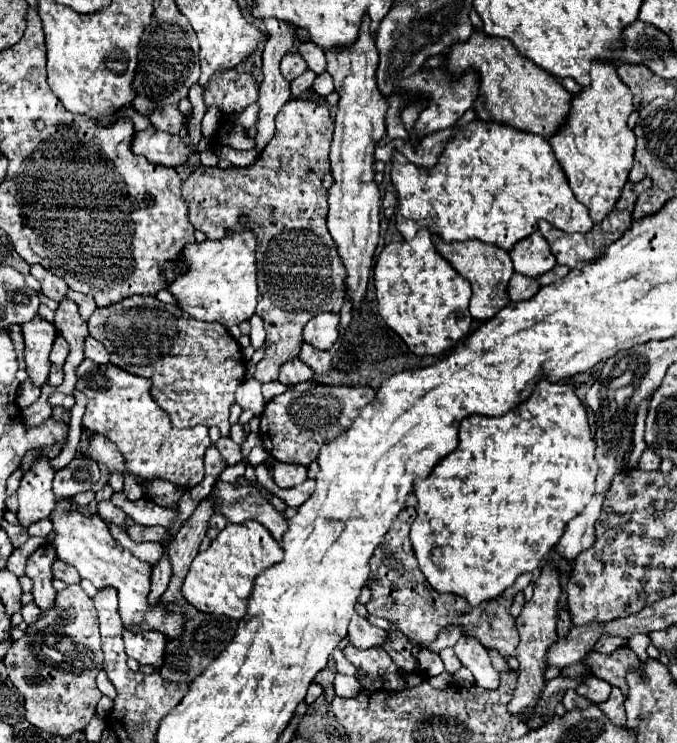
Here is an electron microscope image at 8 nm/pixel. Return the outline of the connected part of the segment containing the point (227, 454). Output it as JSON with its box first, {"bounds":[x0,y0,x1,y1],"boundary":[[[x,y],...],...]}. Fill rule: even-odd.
{"bounds":[216,438,246,466],"boundary":[[[220,438],[216,442],[216,448],[220,450],[220,454],[222,454],[222,458],[226,460],[228,466],[234,466],[238,462],[246,462],[246,456],[242,454],[240,446],[232,438]]]}

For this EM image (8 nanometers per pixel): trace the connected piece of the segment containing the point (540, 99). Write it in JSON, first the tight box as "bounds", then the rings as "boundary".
{"bounds":[448,30,572,138],"boundary":[[[474,30],[470,40],[454,44],[448,52],[448,70],[454,76],[460,76],[468,68],[474,68],[480,76],[480,120],[500,122],[516,130],[542,134],[544,138],[552,138],[564,124],[570,112],[572,94],[554,76],[522,58],[512,42],[490,38],[484,32]]]}

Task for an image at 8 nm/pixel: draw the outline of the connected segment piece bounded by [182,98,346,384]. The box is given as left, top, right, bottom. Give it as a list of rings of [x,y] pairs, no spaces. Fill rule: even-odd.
[[[296,98],[296,100],[290,100],[276,116],[276,132],[274,132],[274,138],[268,142],[268,146],[262,150],[260,158],[248,166],[248,168],[236,168],[236,166],[230,166],[226,170],[220,170],[220,168],[204,168],[204,166],[196,166],[194,172],[188,176],[188,180],[184,182],[184,188],[182,188],[182,194],[184,194],[184,200],[188,204],[188,216],[190,216],[190,222],[196,230],[202,230],[208,238],[224,238],[226,234],[230,232],[236,232],[234,224],[240,224],[240,216],[246,216],[248,222],[242,224],[242,228],[248,228],[248,230],[254,230],[256,236],[258,236],[258,250],[256,250],[256,266],[258,266],[258,288],[260,288],[260,296],[258,296],[258,308],[256,308],[256,314],[264,320],[264,328],[266,328],[266,354],[264,358],[258,362],[256,366],[256,374],[254,378],[258,382],[274,382],[278,378],[278,370],[284,362],[298,357],[300,348],[303,344],[302,331],[305,324],[314,318],[314,314],[320,314],[320,312],[330,312],[334,310],[336,314],[340,312],[342,304],[344,304],[344,298],[346,298],[346,286],[344,286],[344,280],[346,280],[346,268],[338,256],[338,250],[336,250],[336,242],[332,240],[330,232],[328,232],[328,226],[326,226],[326,208],[328,208],[328,192],[326,188],[322,186],[322,178],[324,174],[330,172],[330,142],[332,142],[332,134],[334,134],[334,120],[330,118],[330,110],[326,104],[320,104],[316,100],[304,100],[304,98]]]

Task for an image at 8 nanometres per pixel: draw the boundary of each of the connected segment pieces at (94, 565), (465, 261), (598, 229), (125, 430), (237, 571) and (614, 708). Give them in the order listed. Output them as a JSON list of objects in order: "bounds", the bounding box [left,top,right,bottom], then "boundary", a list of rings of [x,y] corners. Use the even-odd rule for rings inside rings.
[{"bounds":[50,500,184,638],"boundary":[[[62,500],[56,504],[54,512],[50,514],[54,522],[54,546],[58,560],[74,566],[82,578],[88,578],[98,590],[102,588],[116,588],[120,598],[120,618],[124,622],[124,628],[128,632],[144,632],[144,630],[158,630],[166,638],[180,638],[184,630],[184,618],[176,612],[164,610],[160,604],[150,606],[148,594],[150,594],[150,574],[152,564],[138,560],[134,554],[124,550],[108,532],[104,522],[98,516],[86,518],[78,510],[70,510],[72,500]]]},{"bounds":[434,238,514,320],"boundary":[[[434,238],[434,244],[438,252],[452,262],[452,266],[472,284],[472,300],[470,300],[470,314],[476,320],[490,320],[498,310],[502,310],[508,300],[508,282],[514,274],[510,254],[498,246],[486,246],[484,242],[452,242],[446,246],[446,242],[438,242]]]},{"bounds":[538,178,652,268],"boundary":[[[644,178],[644,180],[638,182],[638,184],[628,182],[628,184],[624,186],[624,190],[622,190],[622,198],[616,202],[616,206],[614,206],[614,210],[610,212],[610,216],[606,216],[600,224],[594,224],[594,228],[590,230],[590,234],[566,234],[566,232],[562,232],[562,230],[550,226],[548,222],[538,222],[538,230],[540,230],[540,234],[546,238],[546,242],[550,244],[550,252],[556,256],[558,264],[564,264],[564,266],[570,266],[570,268],[580,268],[580,266],[584,266],[584,264],[588,264],[588,262],[594,262],[594,260],[602,258],[602,256],[606,254],[606,248],[608,248],[612,242],[616,242],[616,240],[630,228],[634,204],[636,204],[638,196],[640,196],[644,190],[648,190],[650,186],[652,186],[650,178]]]},{"bounds":[78,358,210,500],"boundary":[[[88,358],[78,366],[78,384],[88,398],[86,414],[82,424],[96,434],[104,434],[110,442],[118,444],[120,454],[126,458],[126,472],[124,472],[124,494],[130,500],[140,500],[146,496],[142,488],[144,482],[154,478],[168,480],[180,488],[192,488],[202,482],[204,478],[204,450],[210,446],[208,428],[194,426],[190,430],[176,430],[160,410],[150,394],[152,382],[134,376],[118,366],[112,364],[96,364]]]},{"bounds":[182,522,282,620],"boundary":[[[258,522],[226,524],[226,528],[216,536],[208,550],[198,552],[190,572],[182,584],[182,596],[196,610],[216,616],[228,616],[240,620],[246,612],[246,602],[250,590],[254,588],[254,578],[264,570],[280,562],[282,548],[272,538],[272,534]]]},{"bounds":[598,686,626,726],"boundary":[[[616,686],[612,688],[612,694],[610,694],[608,702],[598,704],[598,708],[608,716],[608,720],[610,720],[614,726],[624,726],[624,724],[626,724],[624,696],[622,696],[622,692],[620,692]]]}]

